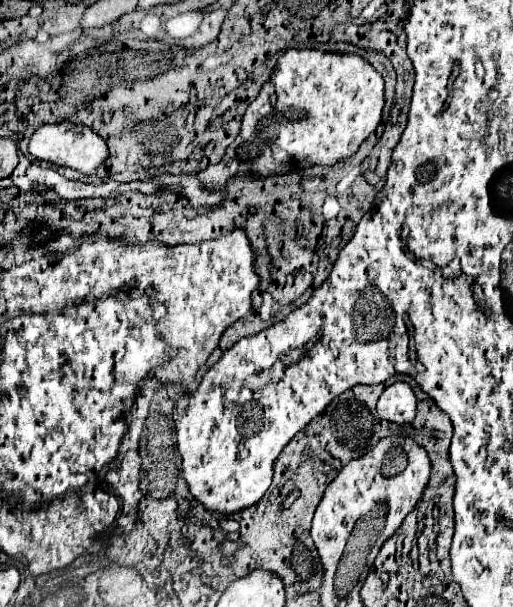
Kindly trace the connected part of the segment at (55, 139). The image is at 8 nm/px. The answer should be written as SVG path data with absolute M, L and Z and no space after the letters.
M60 122L60 124L42 124L34 134L30 136L28 152L44 162L74 168L82 174L94 174L96 168L108 158L108 146L106 142L92 132L88 126L80 126L74 122Z

